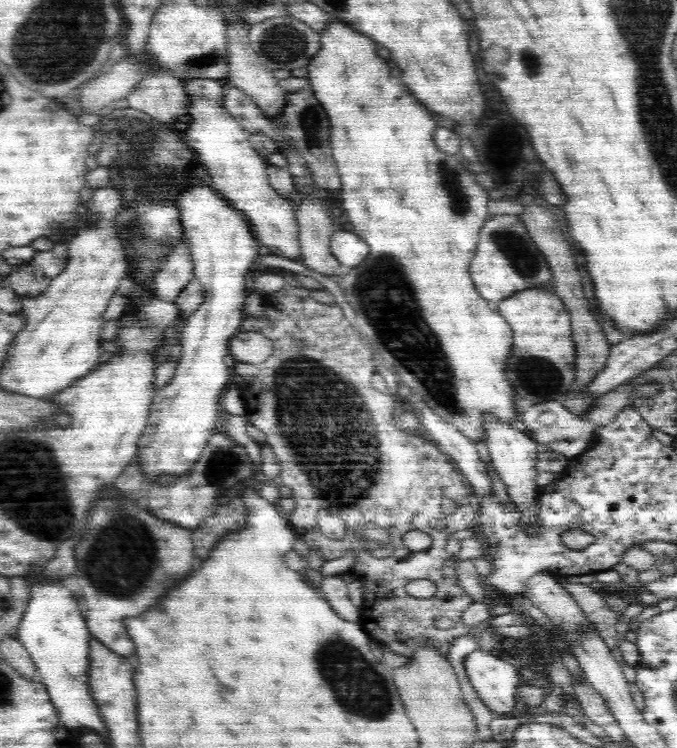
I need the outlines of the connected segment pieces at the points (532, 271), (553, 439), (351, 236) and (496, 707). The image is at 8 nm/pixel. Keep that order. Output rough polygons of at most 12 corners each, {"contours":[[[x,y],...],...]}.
{"contours":[[[516,214],[480,230],[469,268],[492,304],[550,288],[553,272]],[[562,400],[526,405],[527,434],[569,459],[598,426]],[[348,226],[331,236],[343,271],[369,255],[369,244]],[[476,649],[463,662],[482,702],[511,716],[519,670],[490,650]]]}

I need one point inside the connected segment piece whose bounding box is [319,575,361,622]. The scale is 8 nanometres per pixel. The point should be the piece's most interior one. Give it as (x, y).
(333, 589)

